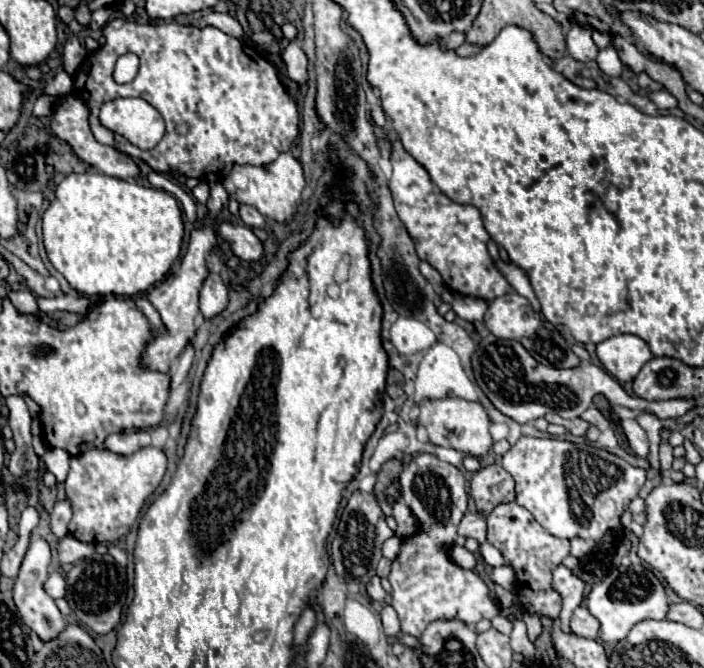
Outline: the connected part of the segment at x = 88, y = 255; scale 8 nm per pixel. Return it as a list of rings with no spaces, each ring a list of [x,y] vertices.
[[[72,173],[64,177],[64,181],[56,187],[56,199],[42,215],[42,231],[50,263],[66,277],[72,289],[84,295],[134,297],[146,293],[154,283],[168,275],[184,241],[182,211],[170,193],[102,173]]]

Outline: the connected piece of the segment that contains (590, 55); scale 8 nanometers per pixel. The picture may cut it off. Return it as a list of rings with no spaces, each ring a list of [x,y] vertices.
[[[572,27],[566,33],[566,49],[570,53],[570,57],[574,57],[576,61],[592,61],[598,55],[598,47],[592,41],[592,29],[590,27]]]

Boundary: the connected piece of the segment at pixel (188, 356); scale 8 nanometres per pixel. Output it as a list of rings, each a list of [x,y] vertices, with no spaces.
[[[188,345],[186,351],[180,355],[180,359],[174,363],[174,367],[170,367],[170,389],[176,389],[186,379],[192,367],[192,359],[194,359],[194,351],[192,345]]]

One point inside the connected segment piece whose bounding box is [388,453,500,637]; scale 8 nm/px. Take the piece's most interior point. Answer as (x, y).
(427, 585)

